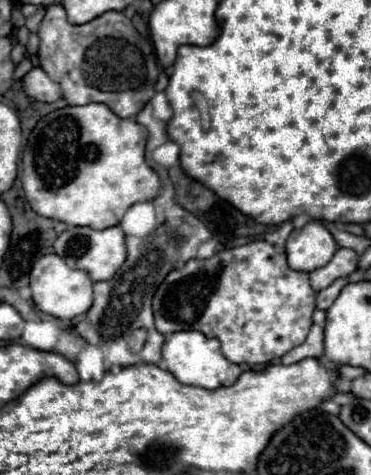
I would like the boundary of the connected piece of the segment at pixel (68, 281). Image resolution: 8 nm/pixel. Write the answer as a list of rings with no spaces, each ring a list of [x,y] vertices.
[[[55,253],[41,257],[33,265],[33,269],[31,269],[31,291],[33,291],[33,303],[39,311],[49,313],[57,319],[67,319],[67,321],[85,313],[93,303],[93,281],[91,281],[91,277],[85,271],[67,267],[67,263],[61,257],[57,257]]]

